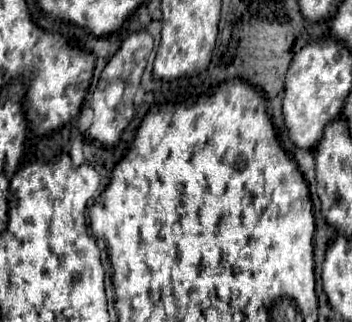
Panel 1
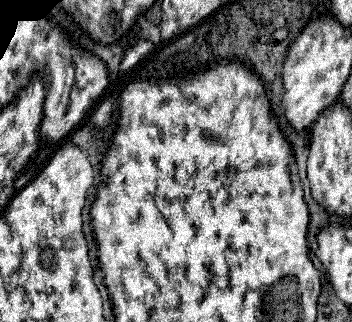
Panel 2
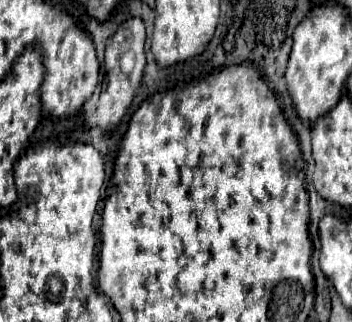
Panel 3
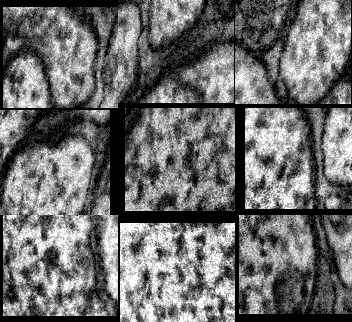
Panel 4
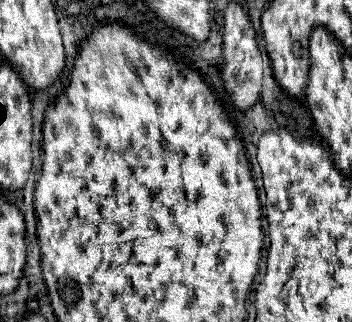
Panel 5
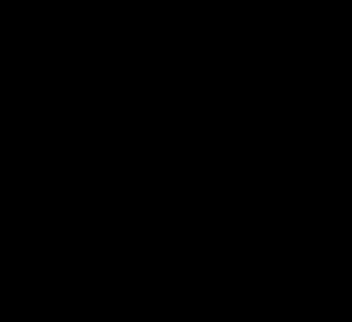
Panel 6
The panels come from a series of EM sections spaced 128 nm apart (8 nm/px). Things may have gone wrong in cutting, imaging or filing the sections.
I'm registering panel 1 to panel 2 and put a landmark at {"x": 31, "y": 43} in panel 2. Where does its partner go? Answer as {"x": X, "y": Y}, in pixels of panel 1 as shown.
{"x": 25, "y": 32}

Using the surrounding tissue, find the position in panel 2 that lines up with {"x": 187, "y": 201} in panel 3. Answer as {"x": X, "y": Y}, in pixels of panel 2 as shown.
{"x": 179, "y": 193}

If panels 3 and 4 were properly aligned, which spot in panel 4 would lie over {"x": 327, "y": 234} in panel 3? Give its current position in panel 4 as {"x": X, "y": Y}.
{"x": 332, "y": 223}

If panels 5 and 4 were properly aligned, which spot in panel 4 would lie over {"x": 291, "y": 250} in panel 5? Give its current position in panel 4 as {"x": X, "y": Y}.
{"x": 64, "y": 239}

